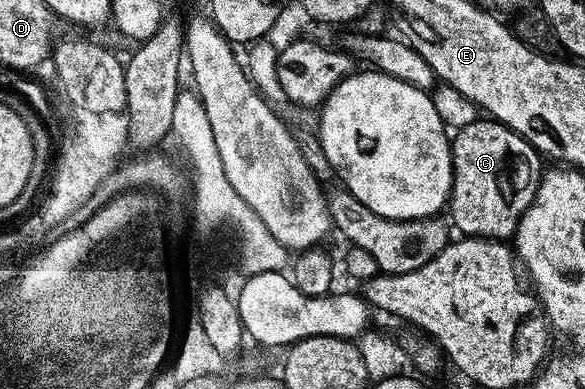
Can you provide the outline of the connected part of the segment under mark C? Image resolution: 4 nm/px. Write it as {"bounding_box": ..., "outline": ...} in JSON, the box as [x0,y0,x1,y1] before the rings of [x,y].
{"bounding_box":[446,118,538,242],"outline":[[[477,118],[476,121],[474,121],[474,123],[471,124],[470,126],[466,126],[465,128],[459,129],[459,131],[457,131],[455,133],[455,135],[453,135],[451,137],[450,143],[452,145],[452,195],[448,197],[448,203],[446,205],[446,208],[447,208],[447,211],[449,213],[452,211],[452,220],[453,221],[451,220],[451,223],[454,225],[454,228],[455,228],[454,223],[456,223],[456,228],[457,228],[458,231],[460,231],[460,232],[457,232],[457,233],[463,234],[465,237],[468,237],[468,238],[479,238],[479,239],[482,239],[482,240],[498,240],[498,241],[501,241],[501,242],[507,241],[509,238],[515,237],[516,228],[520,224],[520,216],[532,204],[532,199],[534,198],[534,194],[536,193],[536,184],[530,182],[530,184],[526,185],[525,188],[524,188],[523,182],[520,181],[520,180],[516,180],[516,171],[519,170],[520,164],[526,163],[527,160],[532,160],[534,158],[537,159],[538,153],[537,153],[536,149],[533,148],[532,145],[527,144],[523,140],[523,138],[518,135],[517,132],[512,131],[512,129],[508,128],[505,124],[501,124],[499,120],[493,120],[491,118]]]}

